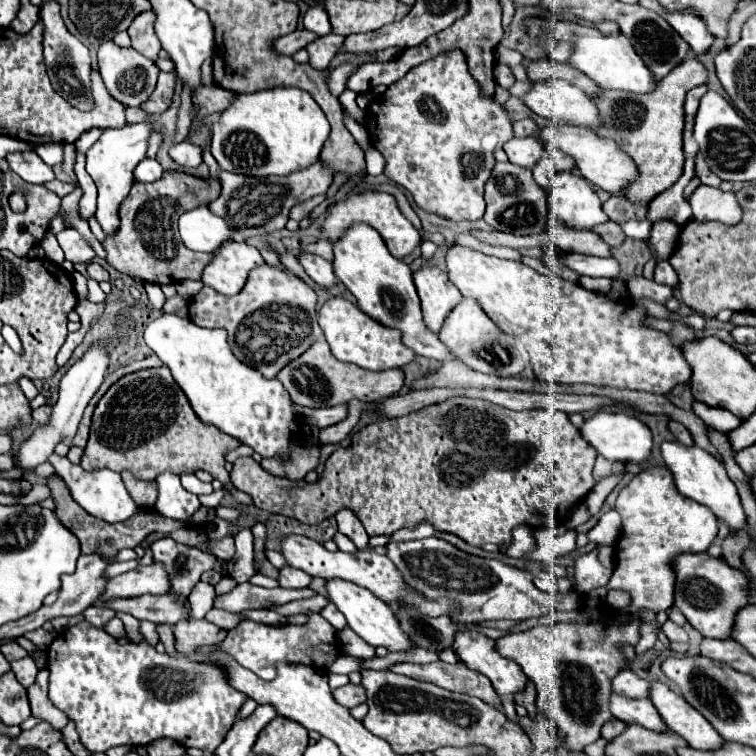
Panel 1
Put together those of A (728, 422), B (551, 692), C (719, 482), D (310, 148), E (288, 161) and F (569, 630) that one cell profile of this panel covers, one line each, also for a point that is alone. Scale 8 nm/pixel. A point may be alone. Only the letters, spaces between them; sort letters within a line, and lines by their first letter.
A
B F
C
D E

